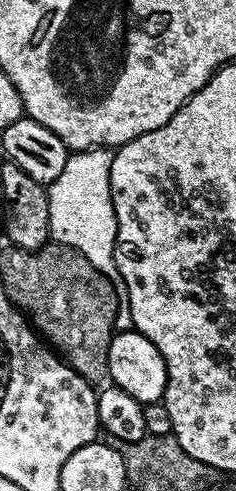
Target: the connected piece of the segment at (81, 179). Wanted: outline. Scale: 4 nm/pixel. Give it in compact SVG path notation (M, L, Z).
M110 148L85 149L68 156L65 171L46 186L49 199L49 227L51 237L60 245L76 249L97 271L106 277L118 278L115 266L115 236L117 219L111 198L111 168L114 152Z

